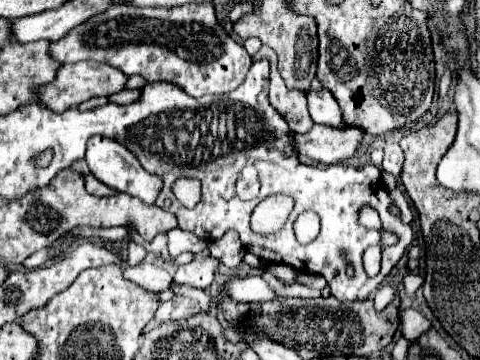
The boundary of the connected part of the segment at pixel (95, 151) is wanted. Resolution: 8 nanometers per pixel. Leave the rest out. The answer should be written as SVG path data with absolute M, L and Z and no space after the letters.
M93 136L87 142L87 154L85 160L89 164L91 174L101 180L103 184L107 184L109 188L117 190L117 192L127 192L131 196L141 198L145 204L153 204L153 200L157 198L157 192L161 190L161 180L157 180L153 174L145 172L139 164L139 160L135 160L135 156L121 146L117 140L105 138L105 136Z

